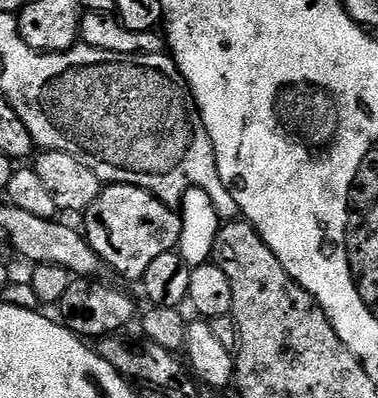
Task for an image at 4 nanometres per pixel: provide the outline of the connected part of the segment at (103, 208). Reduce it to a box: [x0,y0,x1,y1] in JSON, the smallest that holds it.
[84,184,182,281]

